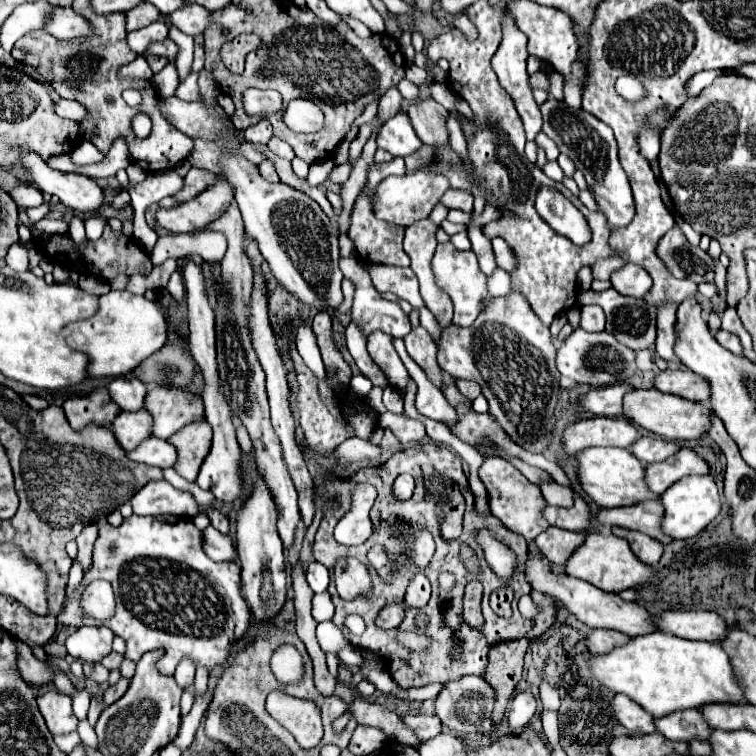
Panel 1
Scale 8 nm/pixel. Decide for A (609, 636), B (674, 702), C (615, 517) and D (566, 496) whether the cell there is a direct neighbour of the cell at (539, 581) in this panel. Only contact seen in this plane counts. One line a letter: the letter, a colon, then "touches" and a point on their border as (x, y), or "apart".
A: touches (611, 629)
B: touches (641, 634)
C: apart
D: apart

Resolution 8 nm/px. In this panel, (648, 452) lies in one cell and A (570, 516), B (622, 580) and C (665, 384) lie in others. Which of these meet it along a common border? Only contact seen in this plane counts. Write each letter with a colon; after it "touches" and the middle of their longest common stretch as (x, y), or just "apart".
A: apart
B: apart
C: apart

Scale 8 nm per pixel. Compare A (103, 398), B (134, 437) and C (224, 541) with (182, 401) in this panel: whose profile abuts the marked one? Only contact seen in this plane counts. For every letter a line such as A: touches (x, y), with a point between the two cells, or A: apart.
A: apart
B: touches (152, 420)
C: apart

